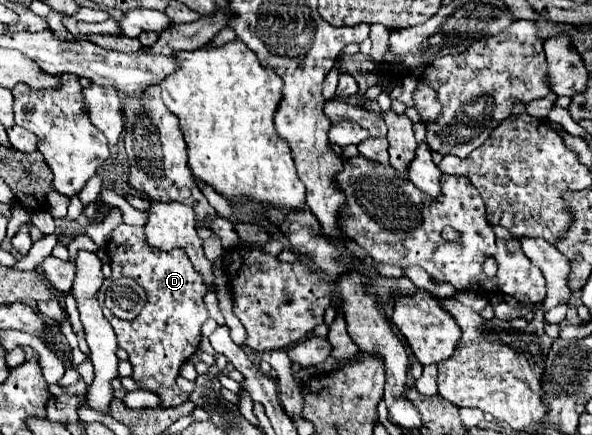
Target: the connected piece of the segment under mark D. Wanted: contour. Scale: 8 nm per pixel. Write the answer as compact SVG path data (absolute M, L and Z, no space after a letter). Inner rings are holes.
M120 224L112 232L106 250L110 254L112 278L134 278L144 288L148 302L132 322L120 320L108 310L103 314L106 314L116 332L118 346L128 352L128 360L134 368L134 380L140 384L140 388L158 392L158 396L162 396L162 408L178 406L188 398L188 394L180 392L176 386L176 376L180 366L198 350L200 326L208 318L202 302L202 296L208 292L208 288L192 268L186 252L154 252L152 248L146 248L138 228Z

